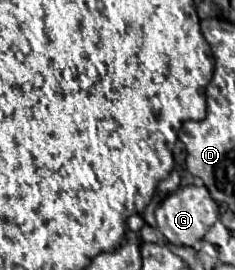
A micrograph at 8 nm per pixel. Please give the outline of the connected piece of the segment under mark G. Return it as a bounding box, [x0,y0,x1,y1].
[156,186,218,246]

